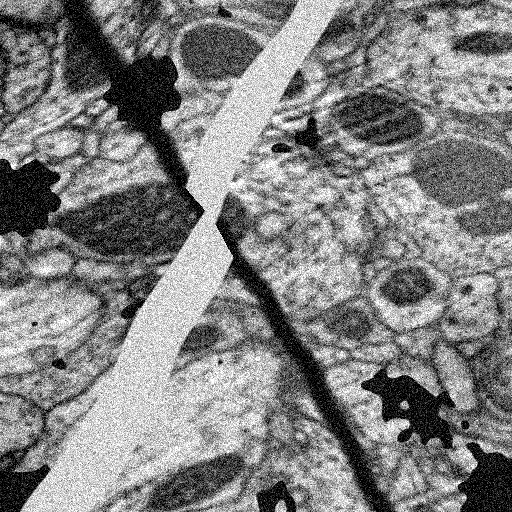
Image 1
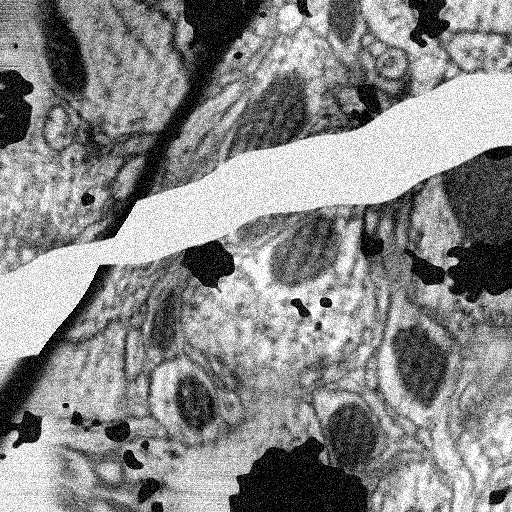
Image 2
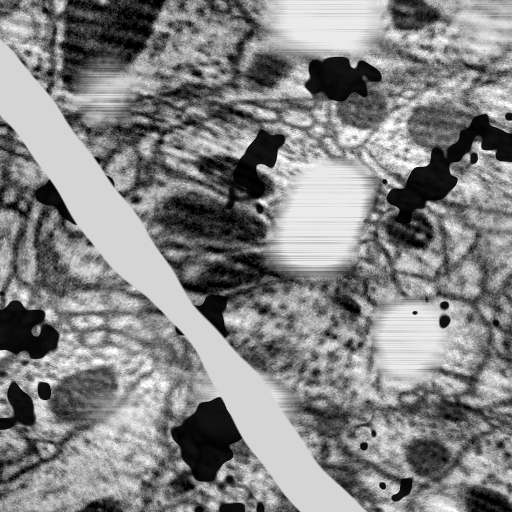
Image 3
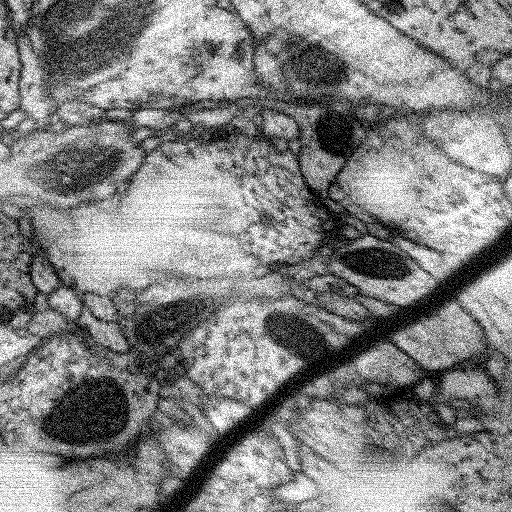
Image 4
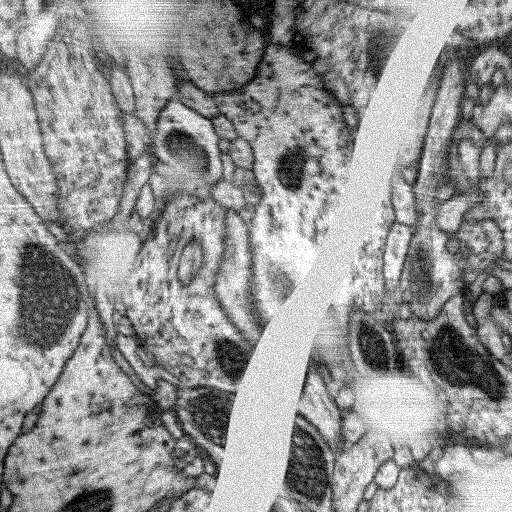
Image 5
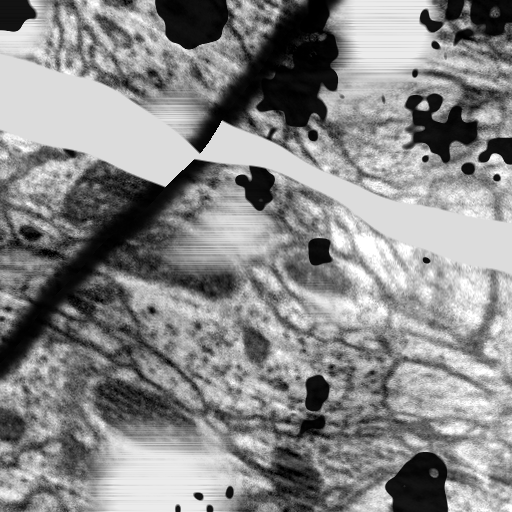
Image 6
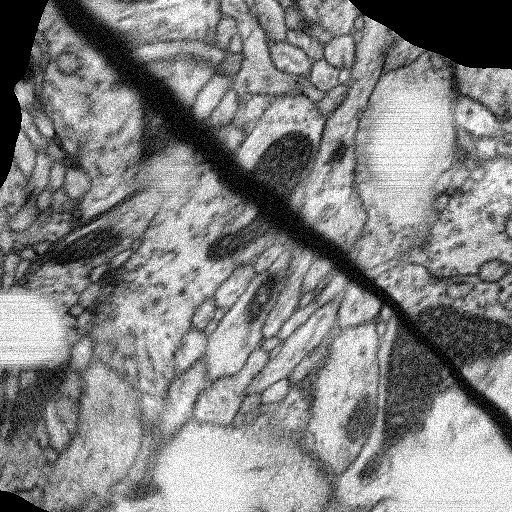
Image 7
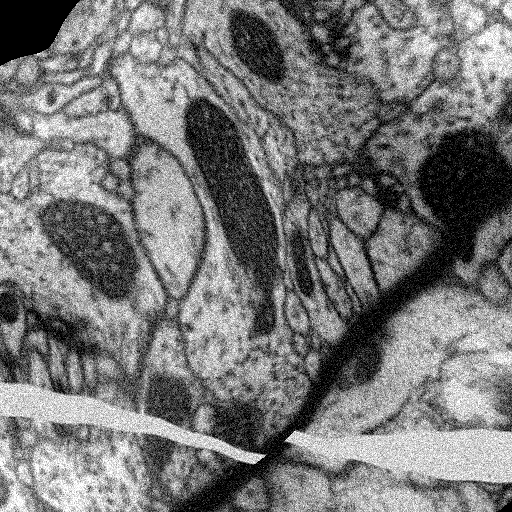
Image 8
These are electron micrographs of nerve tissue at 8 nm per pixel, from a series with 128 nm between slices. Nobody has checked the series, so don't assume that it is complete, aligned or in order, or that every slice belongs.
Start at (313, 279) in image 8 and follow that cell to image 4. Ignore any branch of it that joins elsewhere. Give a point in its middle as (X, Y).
(381, 271)

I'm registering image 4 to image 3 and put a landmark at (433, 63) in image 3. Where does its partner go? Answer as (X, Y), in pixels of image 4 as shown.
(433, 69)

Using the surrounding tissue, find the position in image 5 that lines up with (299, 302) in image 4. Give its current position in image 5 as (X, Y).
(260, 164)

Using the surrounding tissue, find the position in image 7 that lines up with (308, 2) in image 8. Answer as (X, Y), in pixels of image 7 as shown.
(482, 151)

